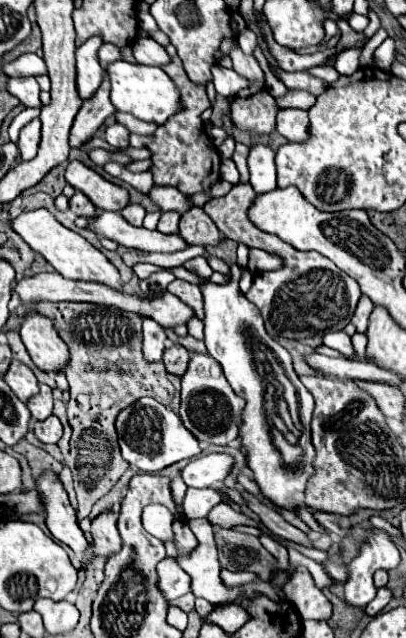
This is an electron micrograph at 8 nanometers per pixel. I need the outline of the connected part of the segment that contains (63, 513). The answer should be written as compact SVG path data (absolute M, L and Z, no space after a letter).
M43 473L37 483L39 493L43 493L43 503L45 503L45 521L51 531L51 535L69 545L75 555L83 555L89 549L89 541L85 539L83 531L77 525L77 515L75 509L71 507L65 489L61 487L57 475L53 473Z

